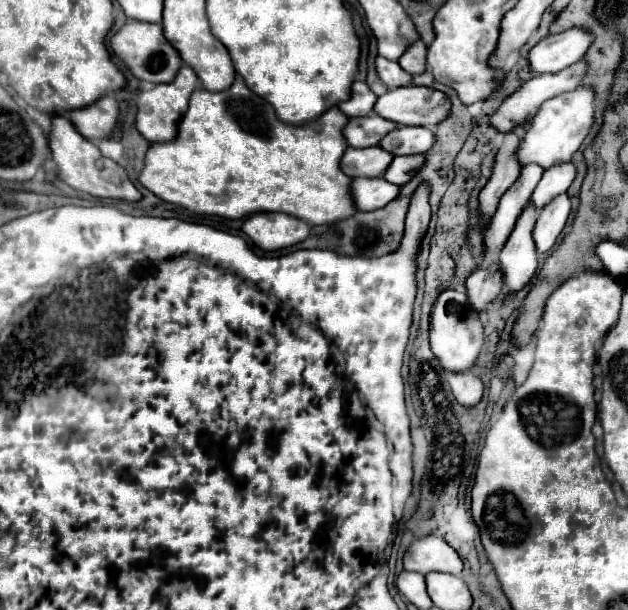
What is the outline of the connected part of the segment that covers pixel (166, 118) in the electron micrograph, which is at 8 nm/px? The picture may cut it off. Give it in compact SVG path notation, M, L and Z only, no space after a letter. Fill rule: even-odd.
M182 64L176 78L170 84L156 84L150 90L138 94L136 100L136 128L148 142L168 142L176 138L178 132L178 118L184 116L188 110L188 98L198 86L198 76L192 72L190 66Z

